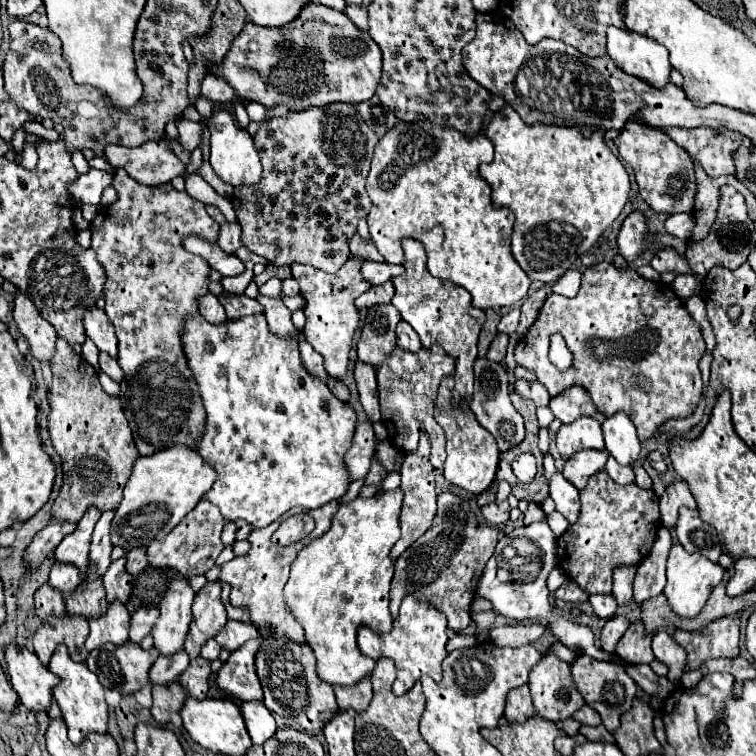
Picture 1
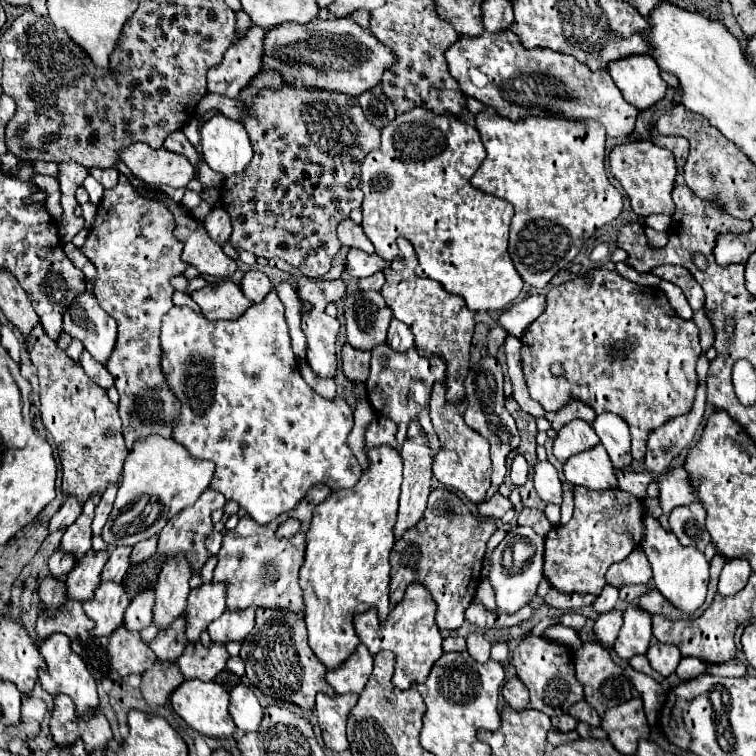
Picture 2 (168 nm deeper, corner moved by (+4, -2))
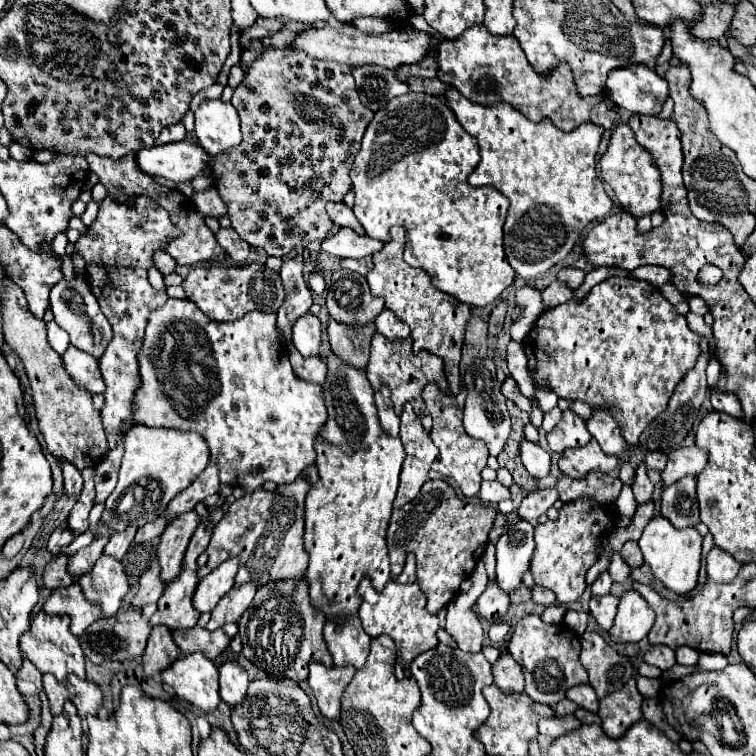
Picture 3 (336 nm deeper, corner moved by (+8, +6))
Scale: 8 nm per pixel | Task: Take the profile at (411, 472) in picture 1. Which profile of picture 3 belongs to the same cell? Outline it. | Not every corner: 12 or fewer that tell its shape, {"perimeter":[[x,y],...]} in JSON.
{"perimeter":[[411,404],[401,412],[407,458],[393,508],[403,508],[427,480],[437,448]]}

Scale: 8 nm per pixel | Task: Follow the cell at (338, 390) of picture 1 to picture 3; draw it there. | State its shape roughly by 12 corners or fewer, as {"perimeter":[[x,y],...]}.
{"perimeter":[[295,348],[289,358],[301,380],[323,384],[327,366],[315,356],[303,358]]}

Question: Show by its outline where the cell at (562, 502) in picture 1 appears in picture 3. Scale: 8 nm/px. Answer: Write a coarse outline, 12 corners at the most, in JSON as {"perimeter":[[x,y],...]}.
{"perimeter":[[521,442],[521,460],[533,478],[549,476],[551,456],[539,444]]}

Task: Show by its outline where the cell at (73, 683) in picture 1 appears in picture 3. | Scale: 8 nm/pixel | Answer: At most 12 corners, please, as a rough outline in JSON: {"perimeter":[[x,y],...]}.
{"perimeter":[[39,612],[21,652],[41,674],[85,678],[67,616]]}

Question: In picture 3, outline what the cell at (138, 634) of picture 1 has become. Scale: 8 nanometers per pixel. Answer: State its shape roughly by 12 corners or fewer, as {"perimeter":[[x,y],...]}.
{"perimeter":[[159,564],[141,576],[131,604],[155,604],[165,592],[159,580]]}

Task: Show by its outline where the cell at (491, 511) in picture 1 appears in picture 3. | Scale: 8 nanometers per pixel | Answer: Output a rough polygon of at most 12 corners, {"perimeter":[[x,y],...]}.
{"perimeter":[[481,482],[479,498],[499,504],[511,496],[501,482]]}

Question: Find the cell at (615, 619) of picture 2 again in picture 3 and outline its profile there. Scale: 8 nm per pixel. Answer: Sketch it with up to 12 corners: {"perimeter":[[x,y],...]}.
{"perimeter":[[591,598],[591,616],[605,632],[613,626],[619,598]]}

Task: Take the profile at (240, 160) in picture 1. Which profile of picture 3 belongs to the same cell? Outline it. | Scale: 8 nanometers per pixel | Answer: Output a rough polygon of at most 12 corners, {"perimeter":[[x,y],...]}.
{"perimeter":[[205,100],[195,134],[209,156],[243,140],[231,102]]}

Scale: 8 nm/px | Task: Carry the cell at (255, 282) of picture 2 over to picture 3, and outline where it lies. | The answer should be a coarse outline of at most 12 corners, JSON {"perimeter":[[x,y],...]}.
{"perimeter":[[221,228],[217,242],[235,264],[249,262],[251,246],[233,228]]}

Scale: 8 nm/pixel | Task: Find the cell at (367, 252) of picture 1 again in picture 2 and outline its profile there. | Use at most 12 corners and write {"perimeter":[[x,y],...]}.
{"perimeter":[[353,220],[337,226],[341,244],[373,252],[371,240]]}

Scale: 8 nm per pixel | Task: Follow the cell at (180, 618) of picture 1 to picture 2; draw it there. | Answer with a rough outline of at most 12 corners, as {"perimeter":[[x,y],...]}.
{"perimeter":[[167,558],[155,586],[153,622],[167,628],[185,612],[193,570]]}

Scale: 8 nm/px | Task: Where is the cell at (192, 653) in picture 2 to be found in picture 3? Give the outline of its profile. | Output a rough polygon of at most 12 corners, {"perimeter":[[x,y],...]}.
{"perimeter":[[175,630],[181,656],[203,652],[215,660],[227,646],[223,630]]}

